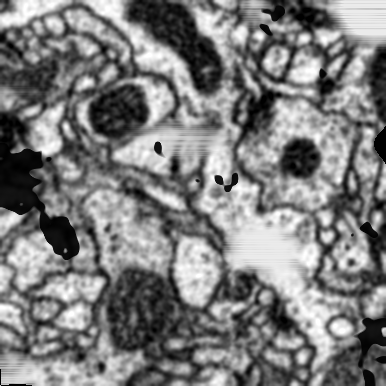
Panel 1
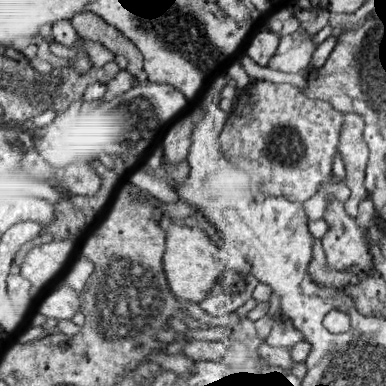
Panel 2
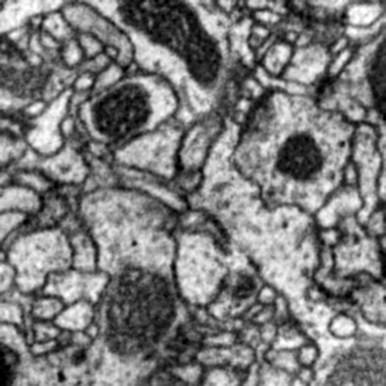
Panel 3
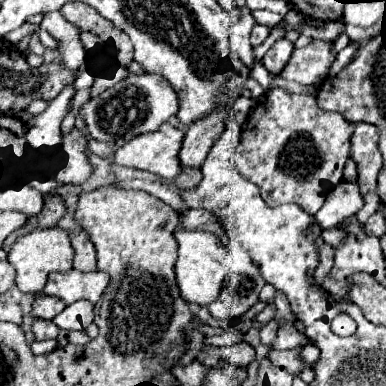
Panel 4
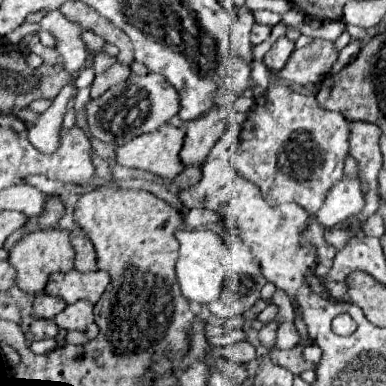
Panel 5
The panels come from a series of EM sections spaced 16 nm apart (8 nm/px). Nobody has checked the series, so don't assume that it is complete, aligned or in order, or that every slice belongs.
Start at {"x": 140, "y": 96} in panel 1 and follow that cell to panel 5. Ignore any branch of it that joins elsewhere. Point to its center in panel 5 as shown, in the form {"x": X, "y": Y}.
{"x": 142, "y": 104}

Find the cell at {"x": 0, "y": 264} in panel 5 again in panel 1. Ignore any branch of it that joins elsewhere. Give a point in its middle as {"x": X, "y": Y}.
{"x": 3, "y": 275}

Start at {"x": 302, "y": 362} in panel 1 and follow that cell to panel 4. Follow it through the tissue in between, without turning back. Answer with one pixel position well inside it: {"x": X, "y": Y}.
{"x": 310, "y": 354}

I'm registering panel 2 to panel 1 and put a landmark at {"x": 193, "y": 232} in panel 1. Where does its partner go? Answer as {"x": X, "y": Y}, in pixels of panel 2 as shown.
{"x": 185, "y": 225}

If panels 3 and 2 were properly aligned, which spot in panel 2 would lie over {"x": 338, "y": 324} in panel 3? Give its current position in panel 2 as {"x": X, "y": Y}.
{"x": 332, "y": 319}

